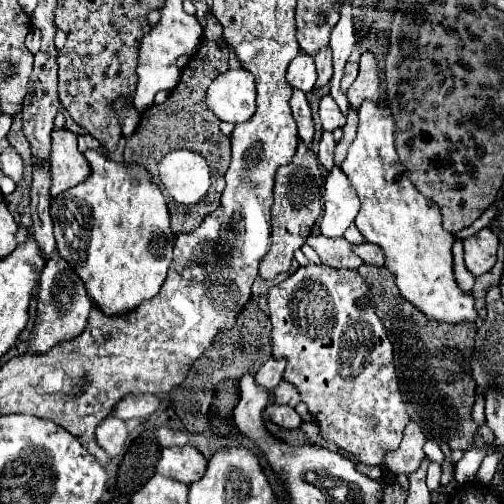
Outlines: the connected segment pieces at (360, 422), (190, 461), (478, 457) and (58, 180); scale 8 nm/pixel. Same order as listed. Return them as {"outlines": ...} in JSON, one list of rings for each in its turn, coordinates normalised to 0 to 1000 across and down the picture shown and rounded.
{"outlines":[[[[617,522],[609,530],[593,530],[573,554],[565,554],[562,562],[554,562],[554,565],[534,573],[534,629],[538,629],[538,641],[542,641],[542,657],[538,657],[538,669],[542,669],[542,708],[569,712],[569,732],[565,732],[562,752],[577,756],[593,772],[601,800],[609,800],[613,819],[625,827],[629,843],[637,847],[641,871],[665,879],[669,887],[677,887],[677,891],[685,891],[692,899],[700,899],[712,915],[720,915],[728,923],[756,923],[760,919],[760,899],[768,891],[784,891],[796,879],[800,851],[812,839],[812,827],[808,827],[808,815],[804,815],[804,804],[800,804],[800,792],[796,792],[796,780],[792,780],[788,740],[784,740],[784,724],[780,724],[780,685],[776,685],[776,677],[772,677],[772,669],[768,669],[752,629],[744,629],[744,617],[736,609],[712,613],[704,605],[708,593],[724,589],[724,585],[728,585],[728,565],[708,546],[708,538],[696,538],[696,534],[657,534],[649,526],[629,530],[629,526]]],[[[383,883],[327,887],[319,895],[319,911],[308,931],[323,946],[335,946],[335,950],[375,962],[407,942],[411,911]]],[[[931,891],[931,895],[919,903],[919,911],[903,923],[903,950],[907,950],[915,962],[938,958],[954,915],[958,915],[958,899],[946,895],[946,891]]],[[[105,256],[101,272],[101,387],[113,391],[117,383],[165,363],[181,347],[181,331],[153,296],[149,264],[137,256]]]]}

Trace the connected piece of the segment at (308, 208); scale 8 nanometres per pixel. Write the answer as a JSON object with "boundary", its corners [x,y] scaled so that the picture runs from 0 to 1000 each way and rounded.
{"boundary":[[[593,280],[589,304],[581,319],[569,331],[554,331],[546,347],[546,375],[542,375],[542,435],[538,435],[538,494],[522,510],[514,546],[522,554],[542,554],[562,538],[573,538],[577,514],[585,494],[593,494],[605,474],[617,462],[617,450],[625,446],[629,431],[637,427],[637,371],[641,371],[641,335],[629,315],[629,308],[601,284]]]}

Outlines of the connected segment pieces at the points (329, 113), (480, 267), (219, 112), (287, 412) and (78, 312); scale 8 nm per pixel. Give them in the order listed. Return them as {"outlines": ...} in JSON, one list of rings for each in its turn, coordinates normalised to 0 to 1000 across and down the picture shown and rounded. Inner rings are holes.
{"outlines":[[[[653,185],[637,192],[633,232],[637,232],[637,244],[641,244],[641,256],[645,260],[665,260],[669,252],[681,252],[685,248],[685,232],[681,232],[673,208],[665,204],[665,196]]],[[[958,450],[946,466],[923,474],[923,526],[927,534],[950,550],[978,534],[986,522],[986,494],[990,494],[990,470],[970,454]]],[[[450,137],[411,177],[411,208],[435,240],[486,244],[506,224],[506,157],[486,137]]],[[[534,800],[526,819],[534,823],[534,831],[565,851],[585,851],[597,843],[597,827],[589,823],[589,815],[573,804],[550,804],[550,800]]],[[[113,498],[97,510],[97,518],[81,542],[73,593],[77,593],[73,633],[69,633],[69,649],[62,657],[58,700],[89,700],[117,677],[153,669],[169,653],[173,625],[177,625],[185,601],[169,577],[165,554],[145,538],[145,530]]]]}

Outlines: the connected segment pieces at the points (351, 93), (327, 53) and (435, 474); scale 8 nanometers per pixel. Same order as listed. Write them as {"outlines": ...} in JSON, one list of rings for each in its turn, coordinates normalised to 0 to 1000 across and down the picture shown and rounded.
{"outlines":[[[[720,105],[716,109],[716,133],[712,133],[712,149],[700,161],[700,169],[688,181],[688,196],[696,216],[712,216],[716,204],[740,200],[752,204],[752,145],[748,145],[748,125],[744,113],[736,105]]],[[[649,89],[649,93],[633,97],[621,109],[621,117],[625,117],[625,129],[629,129],[629,149],[633,149],[629,165],[625,165],[625,177],[637,177],[637,173],[645,173],[653,165],[653,157],[661,149],[661,125],[657,125],[661,105],[657,105],[657,93]]],[[[855,919],[851,935],[847,935],[847,966],[851,966],[851,974],[871,970],[871,950],[875,950],[875,923]]]]}

